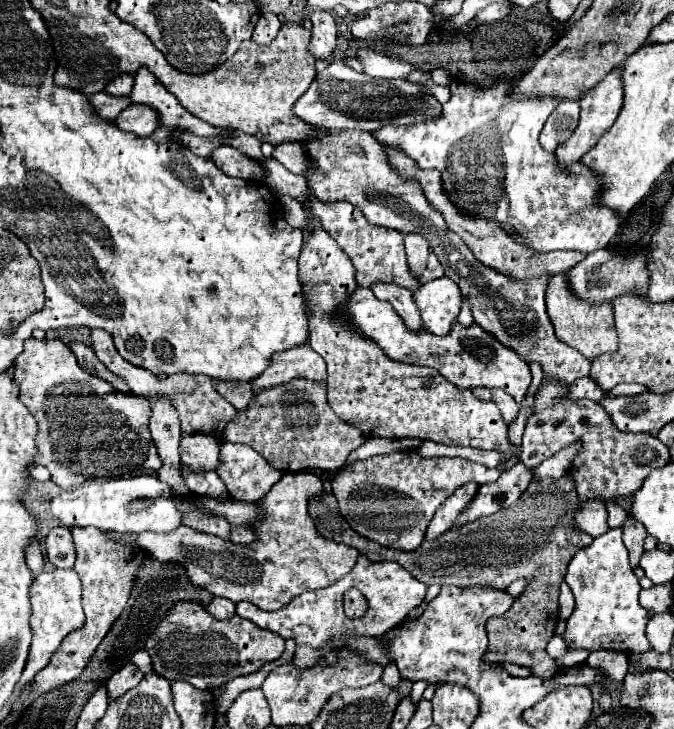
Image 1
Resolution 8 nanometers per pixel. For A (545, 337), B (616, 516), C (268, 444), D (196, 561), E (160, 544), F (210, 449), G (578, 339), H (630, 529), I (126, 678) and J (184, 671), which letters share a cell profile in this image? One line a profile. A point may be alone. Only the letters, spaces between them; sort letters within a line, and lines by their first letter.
A
B
C
D E
F
G
H
I
J

